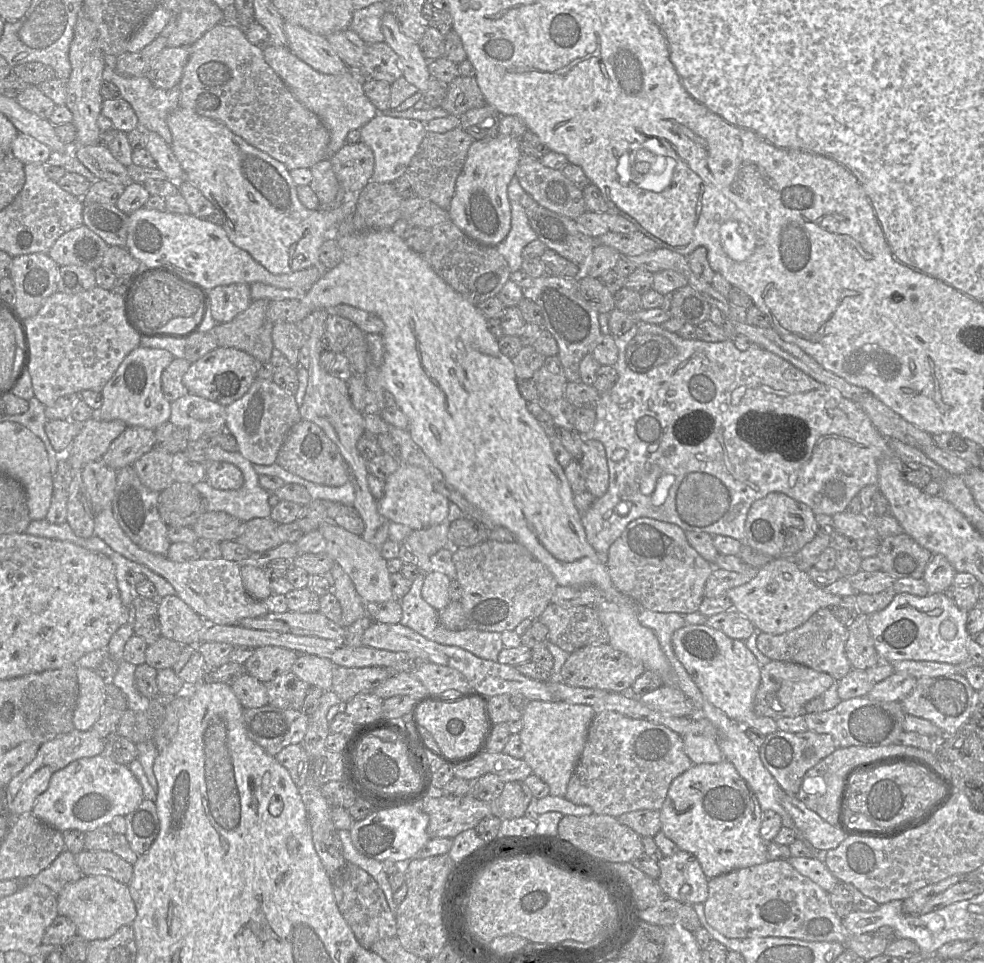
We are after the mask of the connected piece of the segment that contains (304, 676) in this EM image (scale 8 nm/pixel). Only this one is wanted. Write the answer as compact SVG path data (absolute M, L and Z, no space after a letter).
M299 654L291 671L310 686L331 690L334 664L326 658Z

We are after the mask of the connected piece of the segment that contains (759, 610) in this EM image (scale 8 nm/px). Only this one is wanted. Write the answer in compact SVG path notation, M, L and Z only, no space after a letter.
M778 558L761 567L757 575L748 583L730 589L726 595L733 602L733 609L748 618L763 633L780 635L792 631L822 608L839 605L844 599L818 587L801 570L793 559Z

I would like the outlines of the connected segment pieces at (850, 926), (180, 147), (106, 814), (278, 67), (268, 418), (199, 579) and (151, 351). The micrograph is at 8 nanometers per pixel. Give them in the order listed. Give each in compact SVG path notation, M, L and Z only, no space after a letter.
M892 900L880 904L878 909L872 912L860 911L854 908L842 919L842 924L853 934L871 933L893 922L897 915L911 915L903 912L903 900Z
M181 107L168 115L167 124L172 134L170 147L185 173L185 181L189 181L199 189L223 215L222 227L234 245L247 251L254 260L275 275L320 266L320 247L327 239L336 239L339 225L353 215L355 196L350 196L341 206L333 210L308 209L299 201L297 186L286 166L247 143L225 124Z
M100 754L75 760L56 771L31 813L61 832L78 830L86 833L109 824L116 816L128 815L143 800L143 788L129 767Z
M268 45L263 49L263 56L294 97L315 113L328 129L330 141L326 159L330 159L343 147L349 131L362 128L379 112L365 95L363 80L354 70L348 69L337 75L320 73L296 57L288 47Z
M256 378L255 381L253 382L253 384L251 385L250 389L244 394L244 396L242 396L240 399L234 401L233 403L231 403L230 405L228 405L226 407L225 429L226 429L226 431L231 433L235 437L235 439L237 441L237 445L238 445L238 452L244 458L246 458L252 464L269 466L269 465L276 463L278 453L279 453L283 443L285 442L288 433L290 432L292 427L295 424L297 424L300 420L301 420L301 418L300 418L300 413L299 413L299 407L296 403L295 395L292 395L291 393L289 393L289 392L285 391L284 389L282 389L281 387L279 387L273 380L269 381L269 380Z
M104 509L95 516L94 535L105 541L125 558L144 565L166 579L176 590L177 596L207 623L238 625L245 618L261 617L269 613L264 601L250 596L242 583L240 566L224 558L198 559L184 563L173 562L166 556L149 552L136 545L120 527L113 509Z
M139 346L131 351L102 389L103 404L95 411L97 418L102 421L120 420L127 427L139 426L151 430L169 421L171 404L162 392L161 375L173 359L173 355L164 349Z

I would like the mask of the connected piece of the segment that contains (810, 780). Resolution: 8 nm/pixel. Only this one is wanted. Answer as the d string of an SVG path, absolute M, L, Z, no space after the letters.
M898 744L879 747L849 746L837 748L832 754L806 772L796 797L804 803L807 808L817 813L823 820L836 826L838 800L847 772L856 765L867 763L878 758L888 757L908 757L923 760L930 763L937 770L943 771L934 750L927 751Z

